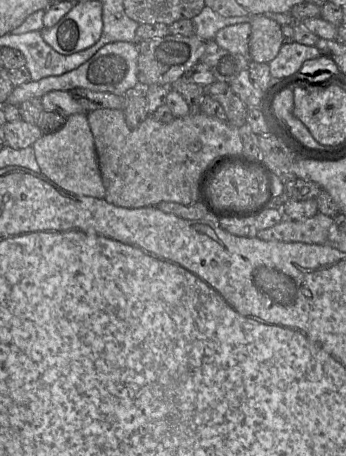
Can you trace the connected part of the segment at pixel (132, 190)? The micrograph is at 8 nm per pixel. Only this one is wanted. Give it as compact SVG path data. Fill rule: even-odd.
M98 109L87 112L88 122L94 137L98 164L105 187L105 200L119 207L141 208L157 206L161 202L183 205L196 203L196 182L200 172L215 156L222 153L243 151L242 131L228 121L192 111L170 123L162 123L148 115L136 128L131 129L125 121L124 110Z

